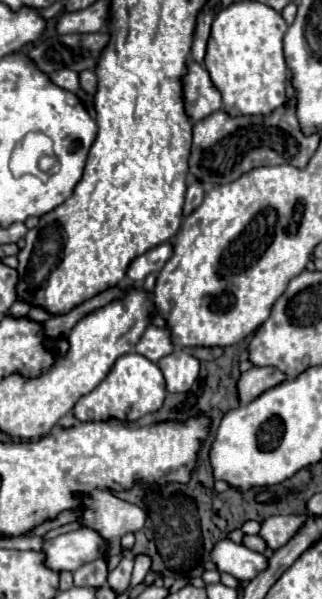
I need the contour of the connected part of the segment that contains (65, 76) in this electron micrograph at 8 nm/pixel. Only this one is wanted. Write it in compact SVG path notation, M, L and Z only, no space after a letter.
M60 69L56 73L50 73L50 81L66 91L76 91L80 85L78 85L78 73L72 71L72 69Z

